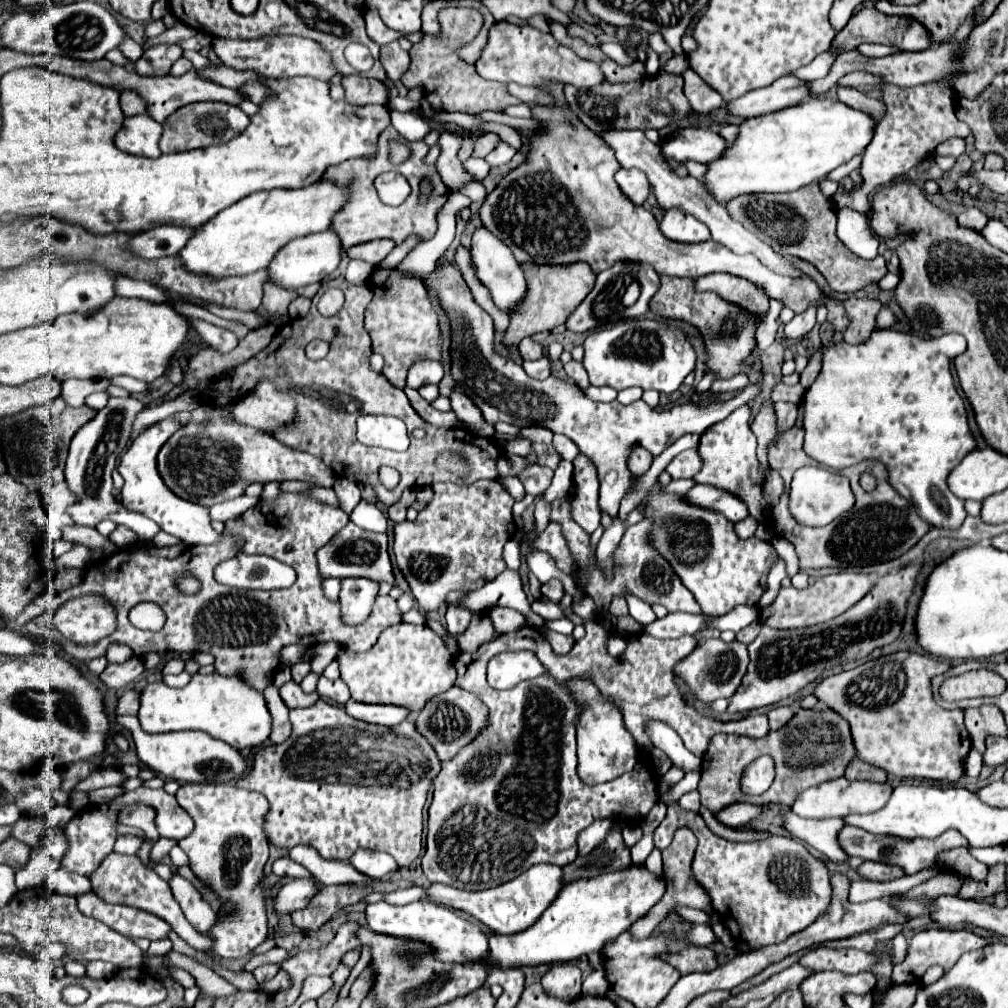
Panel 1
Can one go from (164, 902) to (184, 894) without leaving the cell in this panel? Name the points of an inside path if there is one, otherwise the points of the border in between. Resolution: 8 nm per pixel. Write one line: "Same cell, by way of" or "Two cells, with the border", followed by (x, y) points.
Two cells, with the border (169, 883), (172, 895), (179, 903), (185, 918), (191, 923), (191, 926), (197, 932), (208, 935)

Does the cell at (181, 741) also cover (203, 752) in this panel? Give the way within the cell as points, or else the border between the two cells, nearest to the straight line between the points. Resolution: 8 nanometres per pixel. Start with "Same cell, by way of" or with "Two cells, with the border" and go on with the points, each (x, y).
Same cell, by way of (194, 749)

